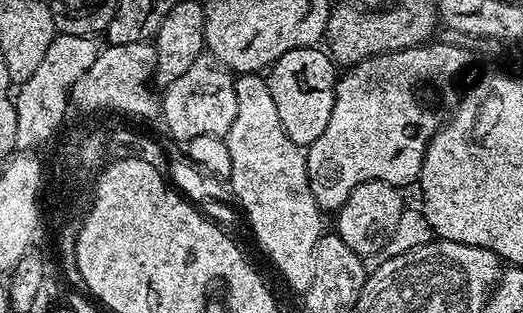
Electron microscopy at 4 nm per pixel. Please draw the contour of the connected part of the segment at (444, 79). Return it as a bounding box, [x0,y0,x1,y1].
[306,42,468,214]

